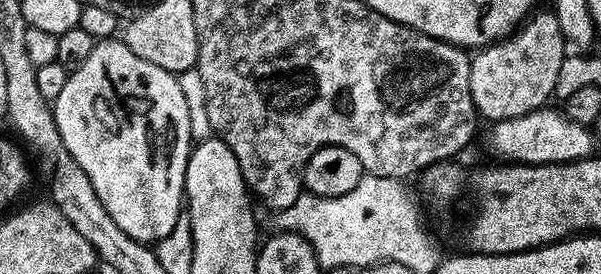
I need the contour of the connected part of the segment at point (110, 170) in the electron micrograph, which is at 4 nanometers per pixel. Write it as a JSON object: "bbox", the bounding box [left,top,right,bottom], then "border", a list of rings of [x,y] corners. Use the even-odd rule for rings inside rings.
{"bbox":[52,39,195,243],"border":[[[110,39],[98,40],[97,45],[83,62],[83,67],[72,70],[67,79],[67,87],[59,94],[59,99],[52,102],[53,118],[59,127],[59,135],[65,138],[67,151],[87,171],[87,179],[91,179],[91,187],[95,187],[95,195],[99,195],[99,203],[107,207],[107,215],[115,219],[115,223],[131,239],[144,241],[146,243],[159,242],[165,235],[170,234],[175,221],[179,219],[183,212],[183,202],[185,201],[185,172],[189,162],[189,151],[195,144],[195,138],[191,131],[191,115],[187,115],[187,99],[183,99],[183,91],[179,91],[179,83],[174,74],[163,71],[163,67],[155,67],[155,63],[147,63],[147,59],[139,59],[131,47],[125,45],[124,40]]]}

